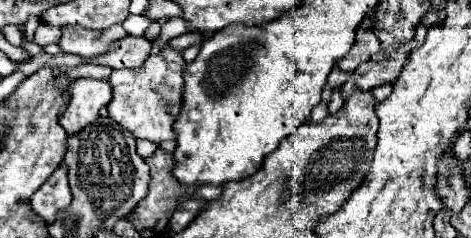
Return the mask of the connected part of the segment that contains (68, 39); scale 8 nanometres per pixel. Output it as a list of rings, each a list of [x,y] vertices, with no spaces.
[[[114,24],[112,28],[106,28],[102,32],[86,30],[78,26],[64,26],[62,28],[62,40],[60,48],[68,54],[78,54],[82,58],[96,58],[100,54],[106,54],[114,42],[126,38],[128,32],[122,28],[122,24]]]

